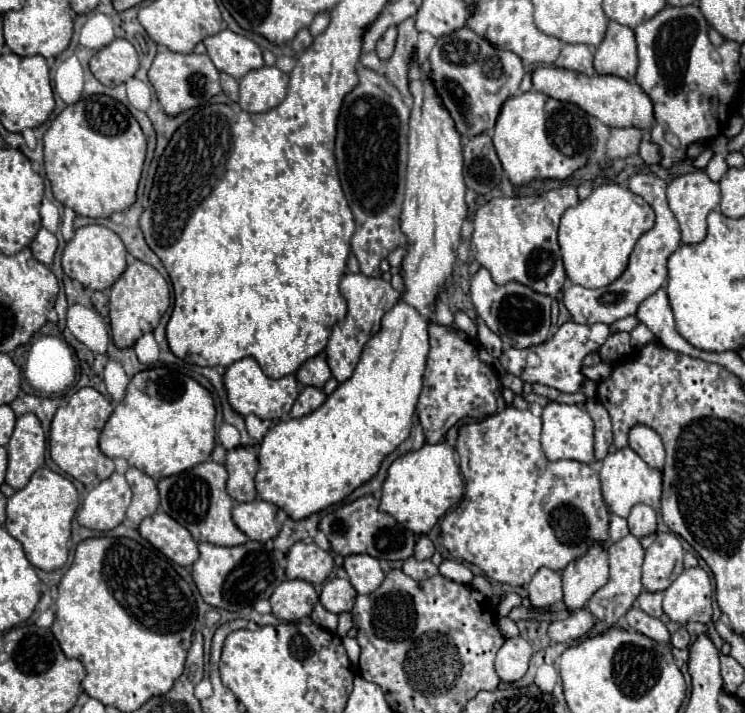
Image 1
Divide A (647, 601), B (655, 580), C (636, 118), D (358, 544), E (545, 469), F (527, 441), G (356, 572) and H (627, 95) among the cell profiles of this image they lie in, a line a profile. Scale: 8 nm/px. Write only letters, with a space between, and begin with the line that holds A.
A
B
C H
D
E F
G

